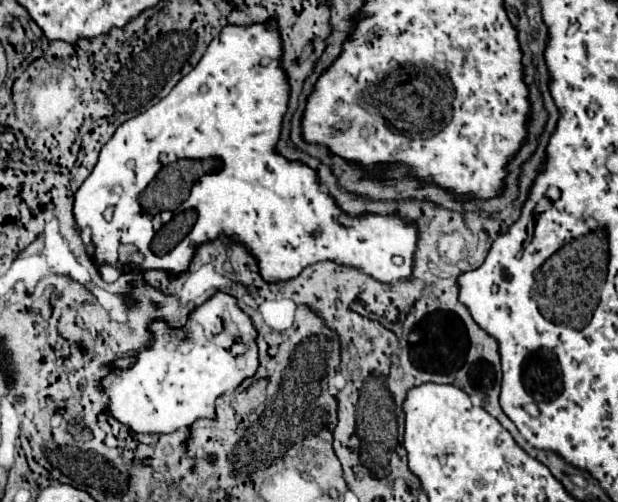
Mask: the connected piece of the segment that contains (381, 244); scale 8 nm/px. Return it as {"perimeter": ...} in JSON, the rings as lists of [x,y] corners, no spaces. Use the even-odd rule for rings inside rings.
{"perimeter":[[[270,21],[266,25],[250,25],[250,27],[236,27],[236,25],[228,25],[222,29],[220,37],[216,37],[206,55],[200,59],[200,63],[160,101],[156,103],[154,107],[150,107],[148,111],[128,119],[126,123],[122,123],[116,133],[112,135],[112,139],[102,147],[100,151],[100,159],[94,167],[94,171],[90,173],[90,177],[82,183],[82,187],[76,191],[74,195],[74,221],[80,229],[80,233],[84,229],[90,229],[92,231],[92,237],[90,237],[90,245],[92,245],[92,259],[94,259],[94,265],[98,271],[102,271],[104,265],[114,265],[122,271],[122,273],[128,273],[130,267],[124,267],[118,263],[120,255],[120,245],[134,245],[140,253],[142,253],[142,265],[140,265],[140,271],[148,271],[148,269],[162,269],[166,273],[170,273],[172,277],[178,277],[182,273],[188,271],[190,263],[192,263],[192,257],[194,257],[194,251],[198,245],[204,245],[208,241],[214,241],[218,237],[228,237],[230,241],[236,241],[236,243],[242,243],[248,253],[256,259],[256,265],[258,265],[258,271],[262,275],[262,279],[266,283],[280,283],[280,281],[290,281],[294,277],[298,277],[302,273],[304,267],[312,265],[312,263],[318,263],[318,261],[324,261],[324,259],[330,259],[330,261],[336,261],[340,265],[352,265],[352,267],[358,267],[360,271],[364,271],[366,275],[374,277],[376,281],[380,283],[390,283],[390,281],[398,281],[398,279],[410,279],[412,275],[412,257],[414,257],[414,247],[416,247],[416,227],[414,225],[408,225],[404,223],[400,217],[392,215],[392,217],[380,217],[380,215],[364,215],[364,217],[348,217],[344,215],[336,205],[334,201],[330,199],[328,193],[320,191],[318,187],[318,181],[316,181],[316,171],[300,165],[300,163],[288,163],[284,157],[276,155],[272,149],[278,141],[278,135],[280,135],[280,127],[282,127],[282,115],[286,113],[286,105],[288,105],[288,81],[284,79],[284,71],[280,71],[280,55],[282,55],[282,47],[280,47],[280,35],[278,35],[278,29],[276,29],[276,23]],[[180,161],[180,187],[170,187],[170,211],[162,211],[160,215],[148,215],[142,207],[140,207],[140,193],[146,189],[146,185],[156,177],[156,173],[166,167],[166,165],[172,165],[172,163],[178,163]],[[184,189],[190,189],[190,195],[186,197],[184,201]],[[392,257],[402,257],[404,263],[402,265],[396,265],[392,261]]]}

